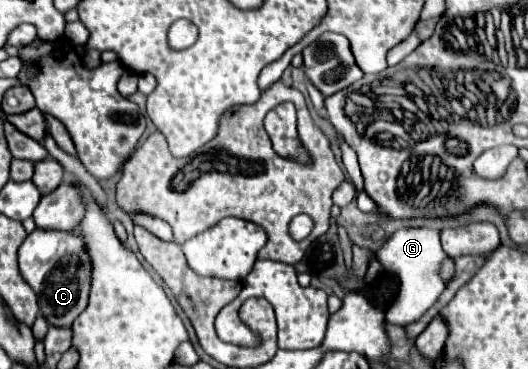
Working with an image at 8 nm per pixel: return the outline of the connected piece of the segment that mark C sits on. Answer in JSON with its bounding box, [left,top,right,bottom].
[19,228,91,328]

